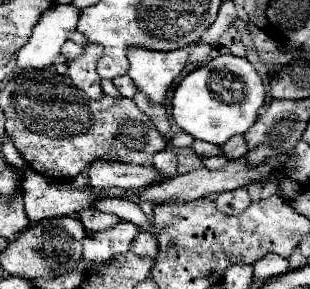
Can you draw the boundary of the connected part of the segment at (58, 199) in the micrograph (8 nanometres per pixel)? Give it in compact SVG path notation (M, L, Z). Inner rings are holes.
M25 170L23 180L23 202L29 224L37 224L43 218L57 218L57 216L71 216L75 212L95 208L101 198L107 198L99 192L89 188L71 188L69 182L53 186L39 176L35 170Z

